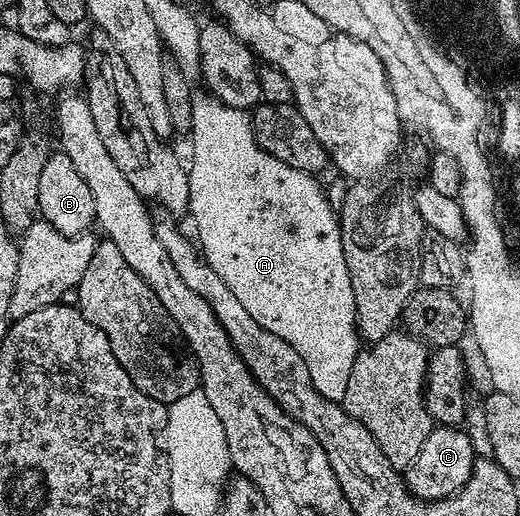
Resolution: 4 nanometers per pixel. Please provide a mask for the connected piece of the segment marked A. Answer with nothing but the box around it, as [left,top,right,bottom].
[188,97,360,401]

